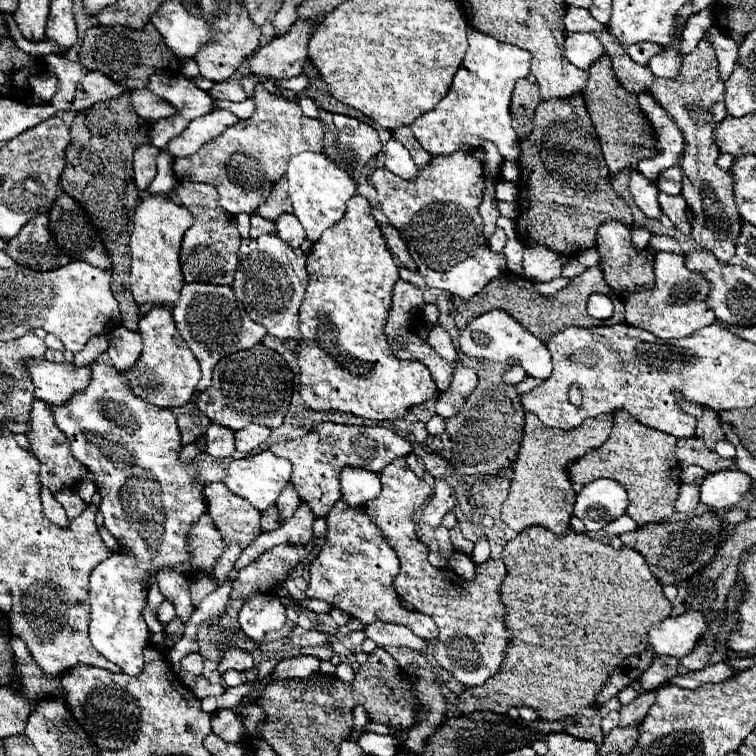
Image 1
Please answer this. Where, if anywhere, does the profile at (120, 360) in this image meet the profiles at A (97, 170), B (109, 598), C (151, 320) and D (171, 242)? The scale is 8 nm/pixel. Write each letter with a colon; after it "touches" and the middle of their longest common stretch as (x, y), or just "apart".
A: touches (127, 328)
B: touches (116, 368)
C: touches (141, 351)
D: apart

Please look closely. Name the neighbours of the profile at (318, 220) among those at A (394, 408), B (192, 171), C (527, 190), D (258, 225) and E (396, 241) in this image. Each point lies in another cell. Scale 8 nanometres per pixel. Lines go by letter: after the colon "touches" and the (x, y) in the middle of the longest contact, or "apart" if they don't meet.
A: touches (338, 221)
B: touches (297, 154)
C: apart
D: apart
E: apart

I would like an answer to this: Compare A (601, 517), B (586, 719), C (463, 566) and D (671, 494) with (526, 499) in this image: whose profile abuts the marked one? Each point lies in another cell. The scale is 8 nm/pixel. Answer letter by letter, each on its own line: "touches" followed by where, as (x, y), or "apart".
A: touches (573, 505)
B: touches (544, 528)
C: apart
D: touches (591, 450)

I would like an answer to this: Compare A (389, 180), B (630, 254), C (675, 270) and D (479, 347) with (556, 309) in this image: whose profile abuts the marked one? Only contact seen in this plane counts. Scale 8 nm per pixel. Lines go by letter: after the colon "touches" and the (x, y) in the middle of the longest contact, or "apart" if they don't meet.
A: touches (481, 290)
B: touches (608, 283)
C: touches (623, 308)
D: touches (513, 317)

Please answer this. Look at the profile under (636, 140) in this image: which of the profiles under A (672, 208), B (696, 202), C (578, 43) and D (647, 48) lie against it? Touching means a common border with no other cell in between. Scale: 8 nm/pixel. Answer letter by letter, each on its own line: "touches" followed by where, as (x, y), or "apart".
A: apart
B: touches (617, 78)
C: touches (596, 60)
D: apart

